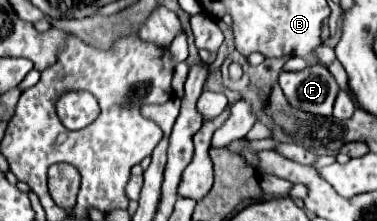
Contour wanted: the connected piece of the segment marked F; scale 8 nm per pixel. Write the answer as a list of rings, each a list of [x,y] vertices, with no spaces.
[[[324,66],[282,72],[278,84],[290,106],[314,116],[330,116],[332,102],[340,90],[334,76]]]

